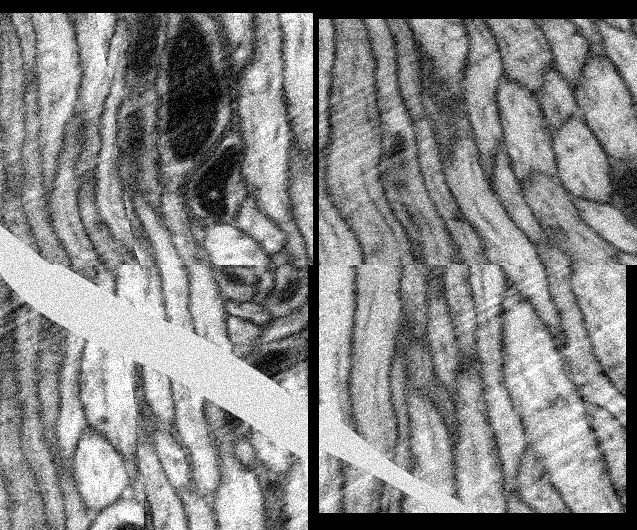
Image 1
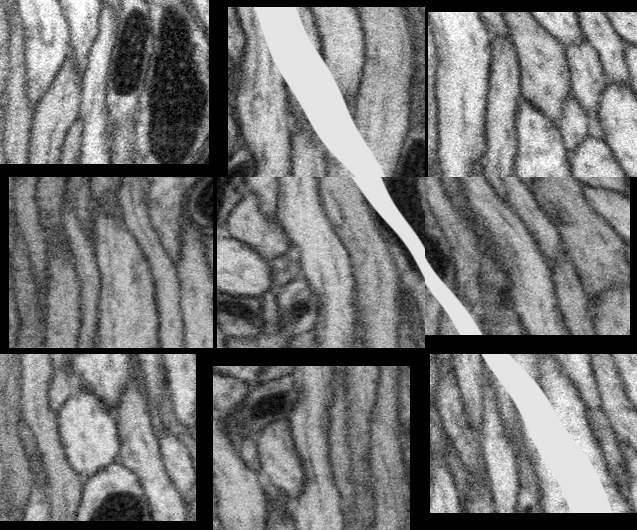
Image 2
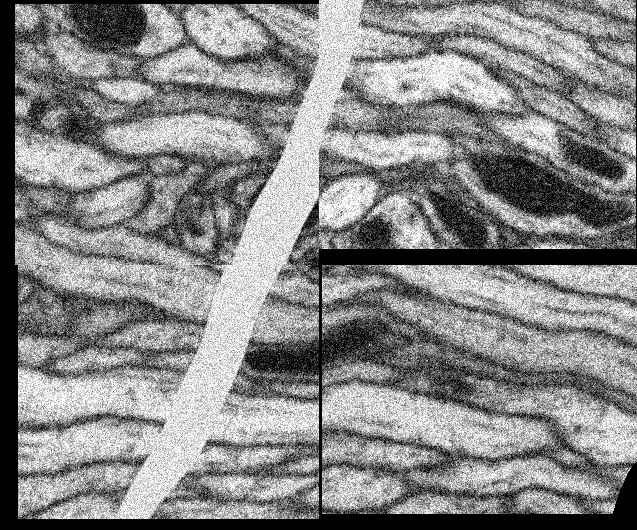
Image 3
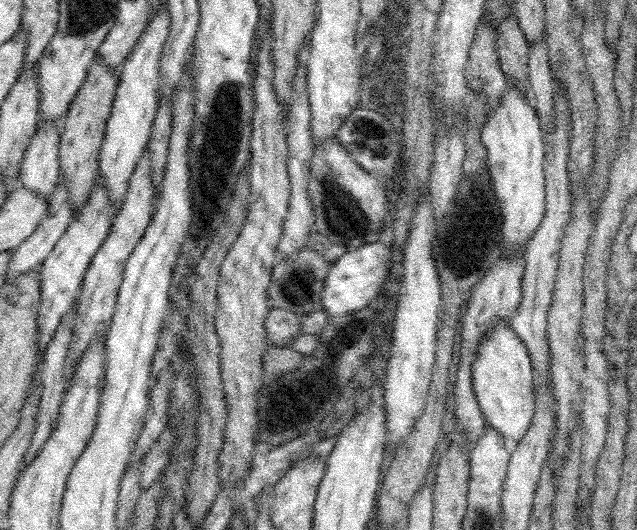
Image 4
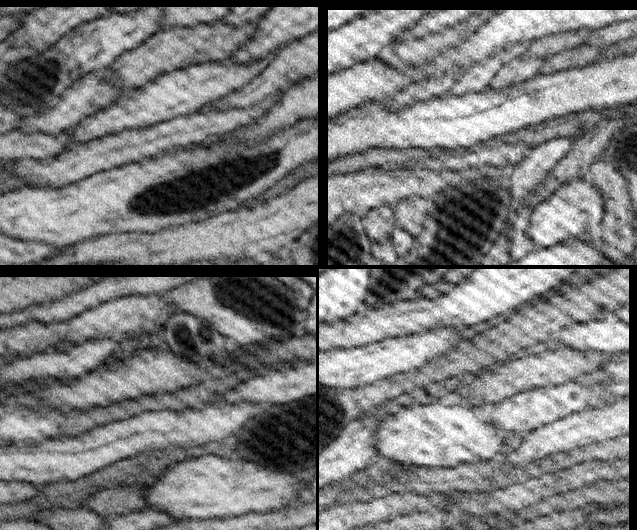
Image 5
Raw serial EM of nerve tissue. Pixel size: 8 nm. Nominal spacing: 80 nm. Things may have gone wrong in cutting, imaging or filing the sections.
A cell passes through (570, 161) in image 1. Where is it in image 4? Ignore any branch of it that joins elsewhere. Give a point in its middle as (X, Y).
(22, 211)

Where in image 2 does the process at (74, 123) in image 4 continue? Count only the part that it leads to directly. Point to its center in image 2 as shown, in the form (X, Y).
(544, 72)

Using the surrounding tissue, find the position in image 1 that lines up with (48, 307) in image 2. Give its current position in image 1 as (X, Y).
(34, 338)

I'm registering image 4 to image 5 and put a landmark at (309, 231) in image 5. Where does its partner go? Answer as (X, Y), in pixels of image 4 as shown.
(276, 262)

